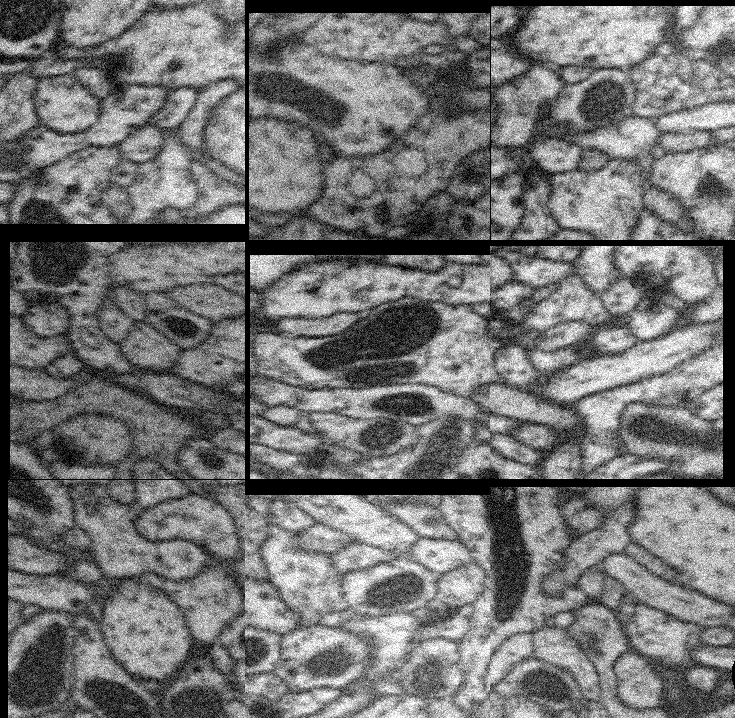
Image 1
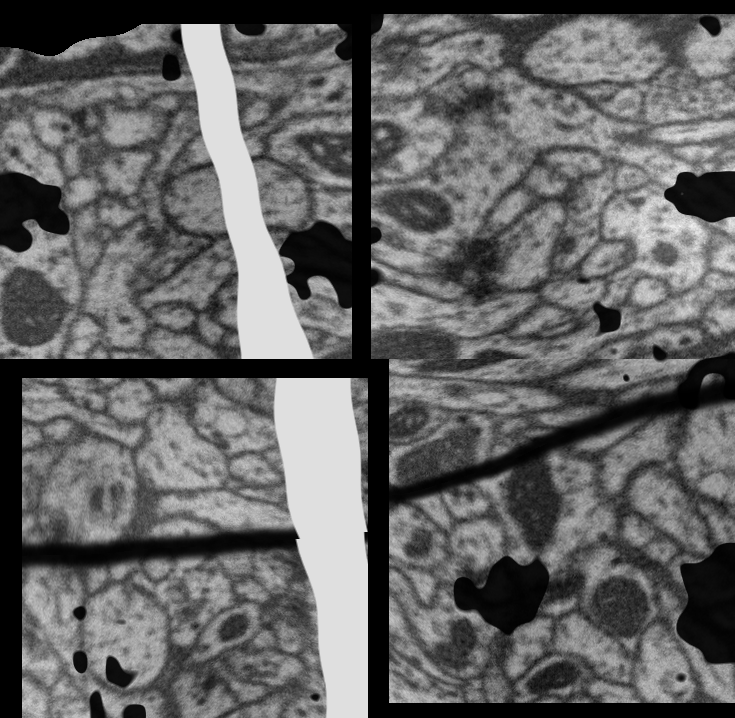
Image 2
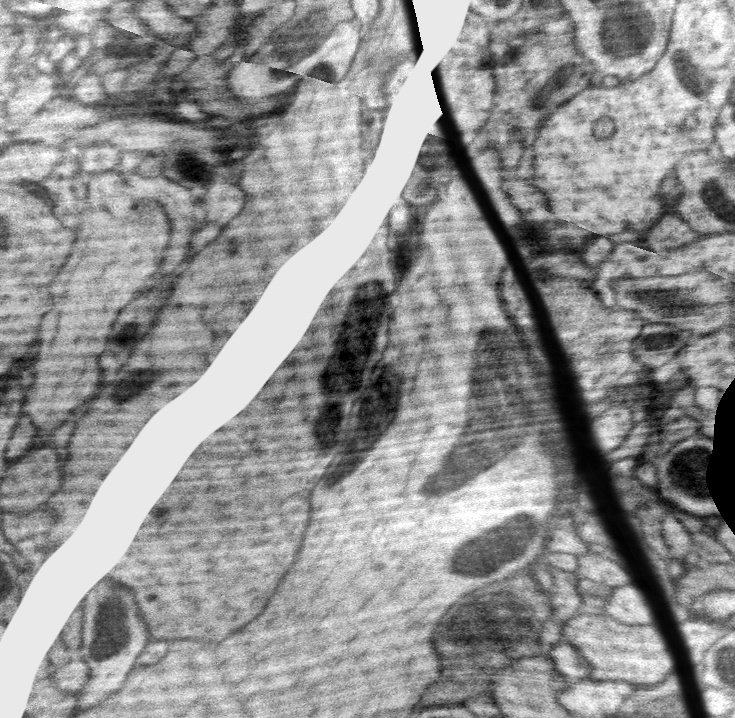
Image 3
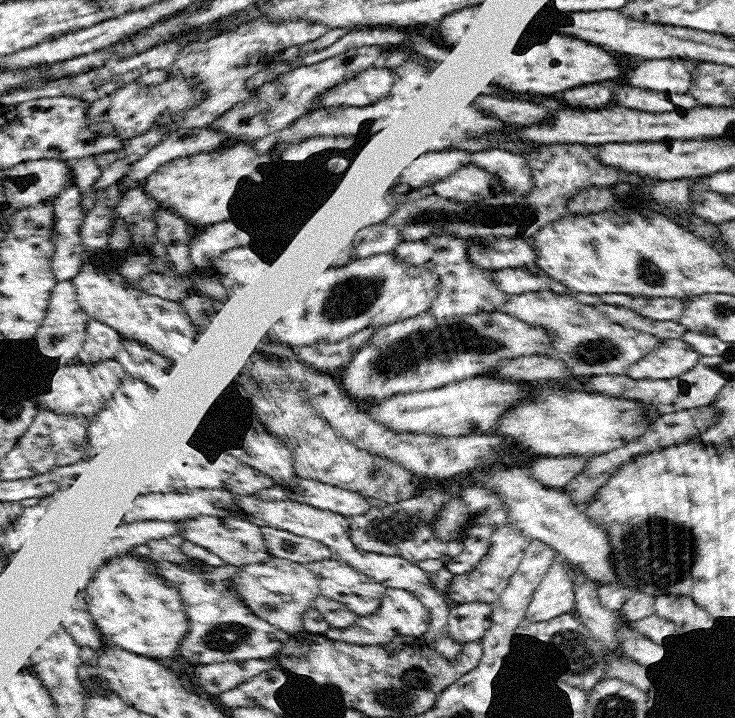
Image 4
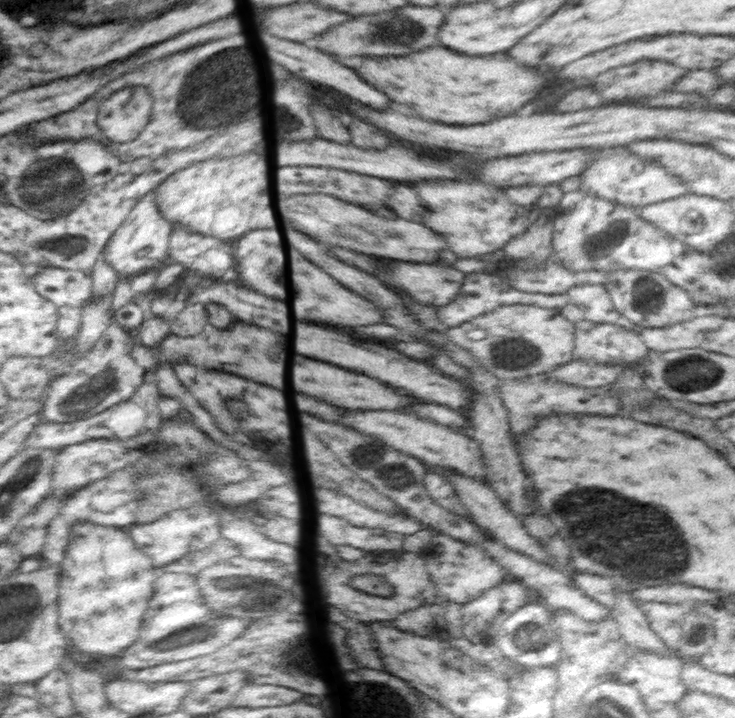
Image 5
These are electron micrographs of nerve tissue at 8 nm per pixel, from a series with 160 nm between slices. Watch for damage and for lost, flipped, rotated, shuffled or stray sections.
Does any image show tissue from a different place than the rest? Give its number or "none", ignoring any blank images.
3

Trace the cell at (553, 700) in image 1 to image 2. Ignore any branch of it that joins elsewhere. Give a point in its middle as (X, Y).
(553, 675)

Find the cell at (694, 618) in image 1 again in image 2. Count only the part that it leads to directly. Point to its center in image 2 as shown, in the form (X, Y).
(651, 492)

